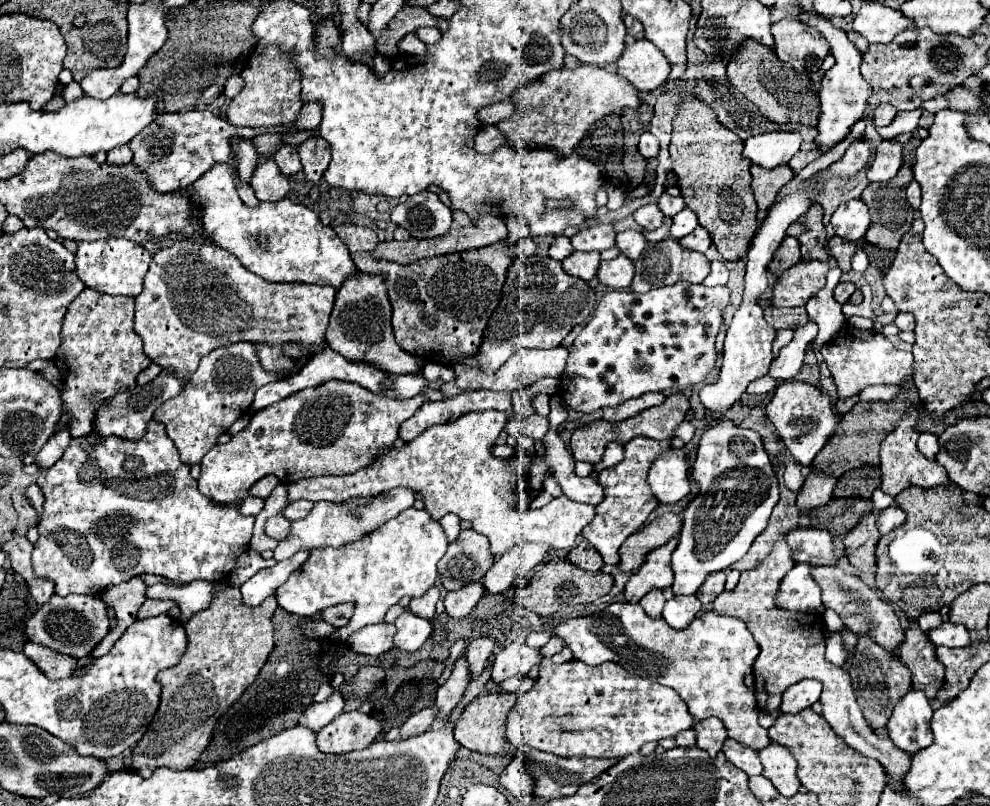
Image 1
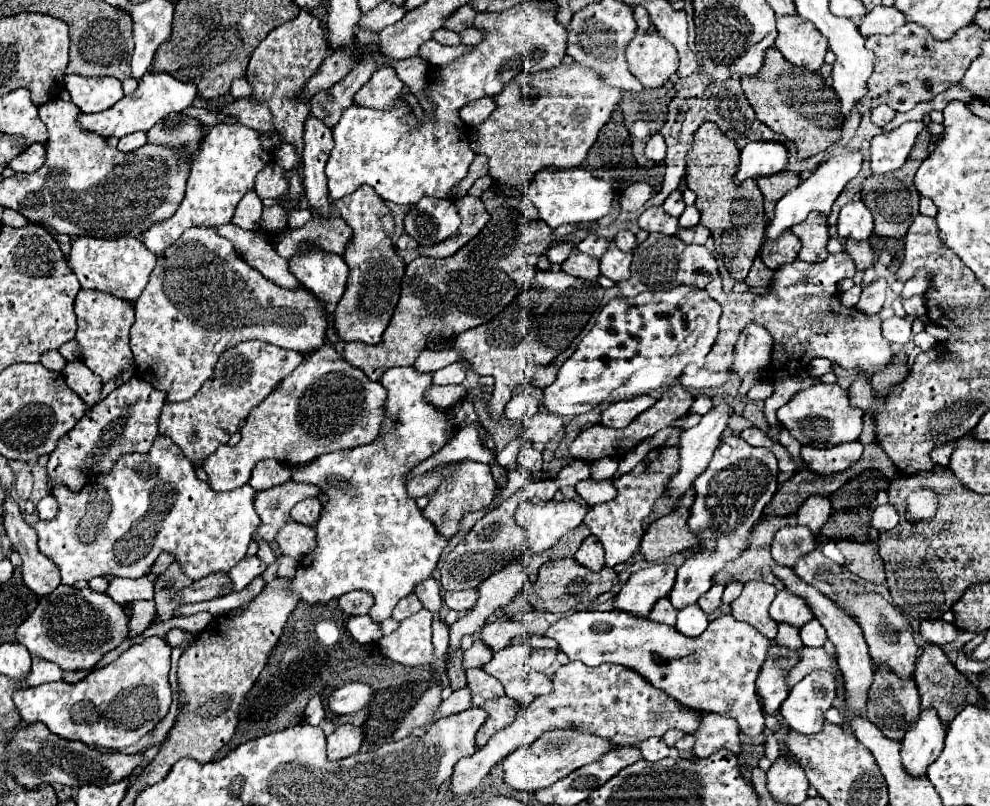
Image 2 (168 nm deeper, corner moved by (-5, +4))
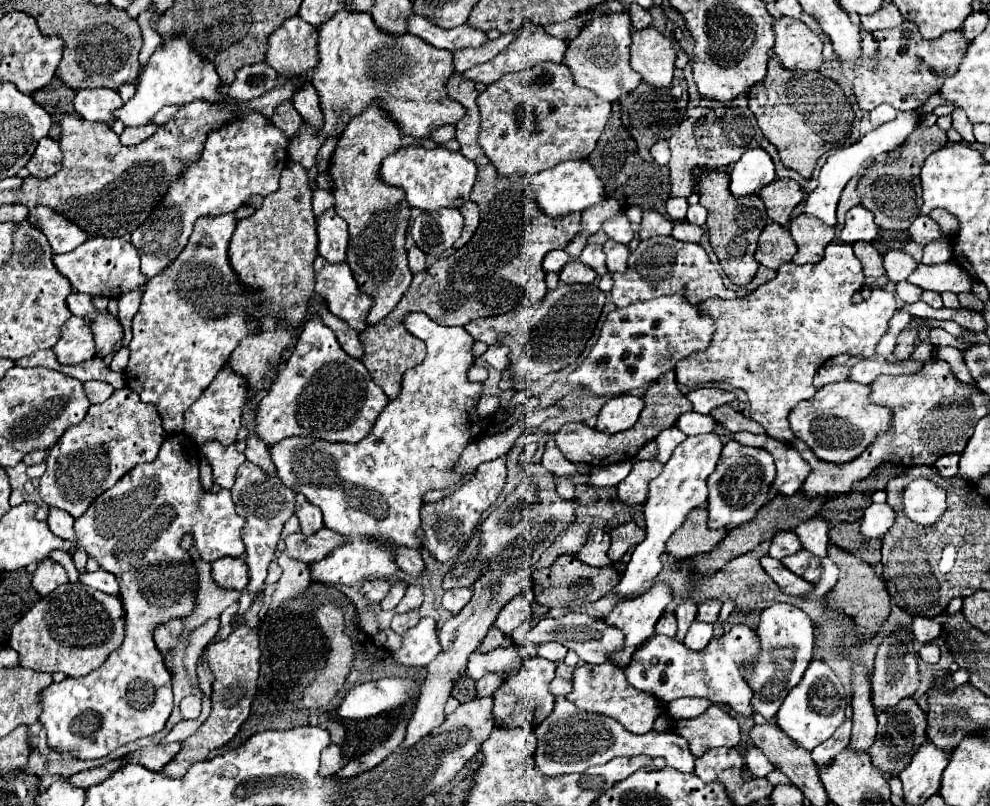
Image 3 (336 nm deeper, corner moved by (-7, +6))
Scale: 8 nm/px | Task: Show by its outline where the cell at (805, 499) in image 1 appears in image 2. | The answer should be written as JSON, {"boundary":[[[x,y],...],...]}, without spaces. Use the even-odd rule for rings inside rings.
{"boundary":[[[812,496],[810,500],[806,500],[806,502],[800,506],[796,518],[798,518],[798,524],[800,524],[800,526],[810,528],[810,530],[814,532],[814,536],[818,536],[822,524],[824,524],[824,522],[828,520],[828,516],[830,516],[830,510],[832,510],[832,506],[830,506],[830,500],[828,500],[828,498]]]}

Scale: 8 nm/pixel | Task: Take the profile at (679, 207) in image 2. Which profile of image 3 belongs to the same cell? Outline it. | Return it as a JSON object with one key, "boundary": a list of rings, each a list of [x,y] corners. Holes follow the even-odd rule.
{"boundary":[[[668,198],[666,212],[668,212],[668,216],[672,220],[684,220],[686,218],[686,210],[688,210],[686,198]]]}

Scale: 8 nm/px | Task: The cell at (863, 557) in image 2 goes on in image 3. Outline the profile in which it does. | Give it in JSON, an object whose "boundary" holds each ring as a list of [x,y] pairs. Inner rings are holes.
{"boundary":[[[830,544],[828,546],[828,554],[830,558],[838,564],[840,568],[840,576],[838,576],[838,582],[836,586],[830,590],[830,596],[828,596],[828,606],[844,612],[846,616],[854,618],[856,624],[858,624],[858,630],[868,638],[868,636],[874,636],[878,624],[890,614],[890,594],[886,590],[886,584],[882,578],[876,576],[874,572],[874,566],[860,560],[858,556],[846,552],[846,550],[840,550],[838,546]]]}

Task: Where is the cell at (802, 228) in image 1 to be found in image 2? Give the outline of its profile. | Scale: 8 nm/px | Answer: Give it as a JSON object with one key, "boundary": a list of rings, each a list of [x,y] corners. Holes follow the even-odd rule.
{"boundary":[[[812,212],[804,222],[796,224],[792,232],[800,238],[802,250],[798,254],[804,262],[822,262],[828,256],[826,242],[828,242],[828,222],[826,216],[820,212]]]}

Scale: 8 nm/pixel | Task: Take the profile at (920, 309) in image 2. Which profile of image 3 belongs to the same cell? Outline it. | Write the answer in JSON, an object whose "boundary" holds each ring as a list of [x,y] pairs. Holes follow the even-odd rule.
{"boundary":[[[898,282],[896,284],[896,294],[904,304],[914,304],[914,302],[920,300],[922,288],[918,288],[914,284],[908,284],[908,282]]]}

